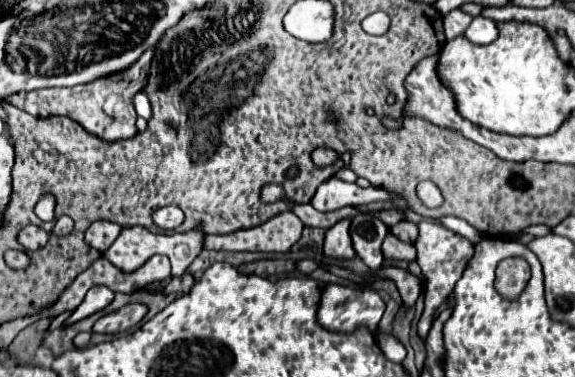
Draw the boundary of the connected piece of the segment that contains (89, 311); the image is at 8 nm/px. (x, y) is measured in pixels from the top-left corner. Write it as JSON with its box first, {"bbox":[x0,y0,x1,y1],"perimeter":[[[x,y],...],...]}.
{"bbox":[65,287,113,323],"perimeter":[[[93,287],[87,297],[83,299],[83,303],[75,309],[75,313],[65,321],[65,323],[73,323],[73,321],[79,321],[79,319],[85,319],[89,315],[93,315],[95,311],[101,311],[105,309],[109,303],[113,301],[113,291],[107,289],[107,287]]]}

